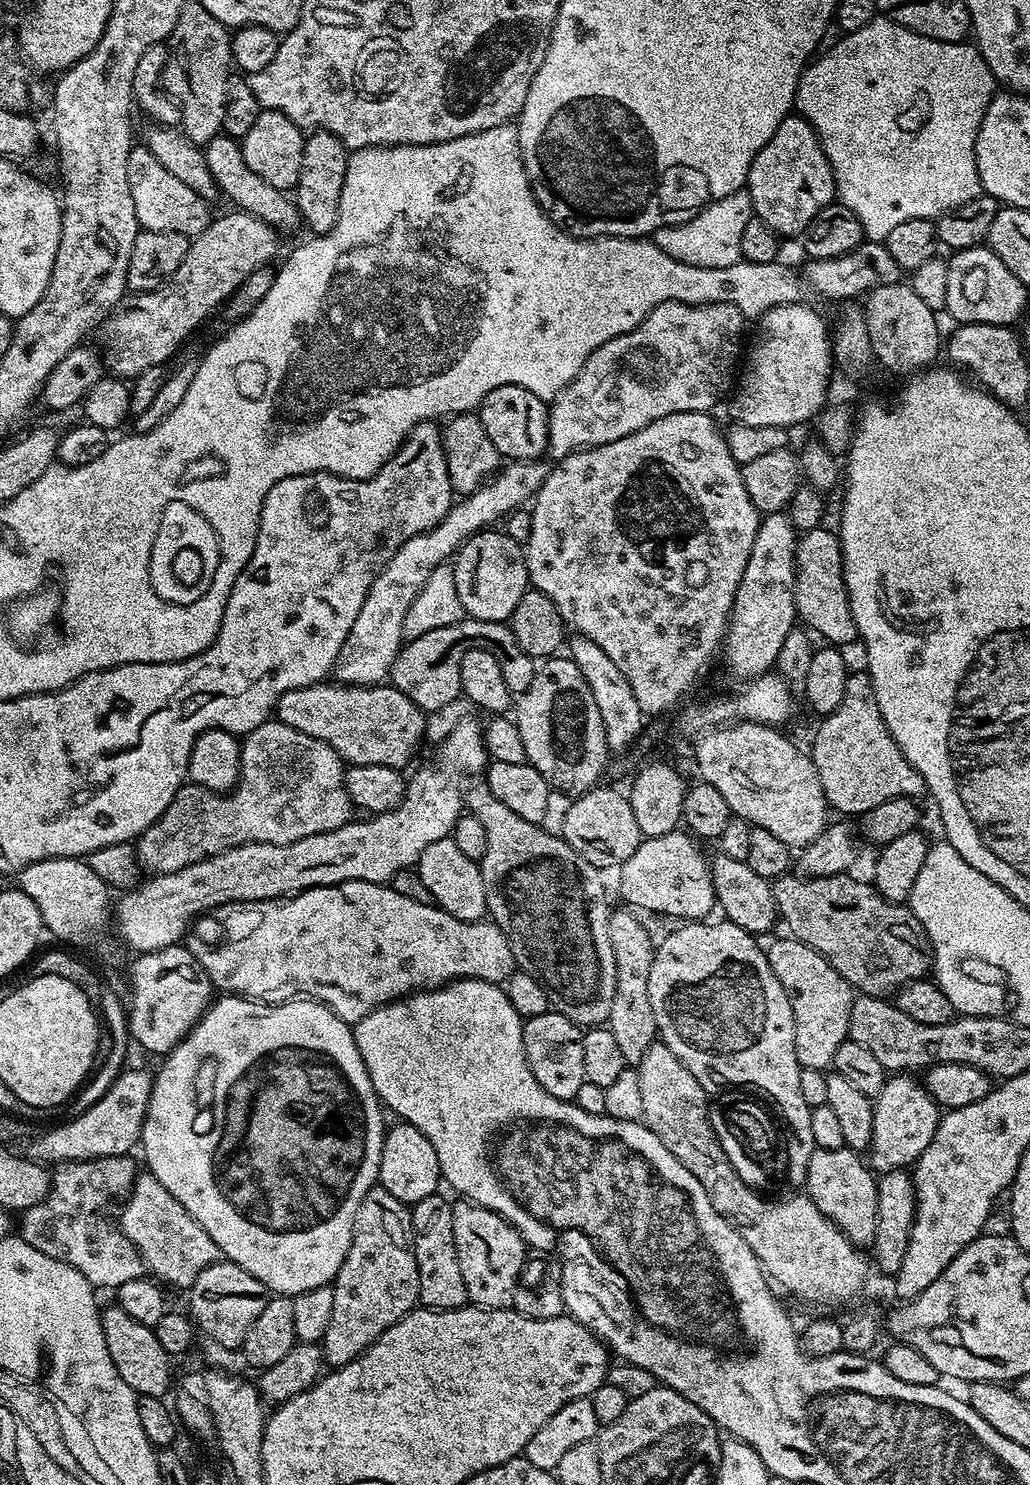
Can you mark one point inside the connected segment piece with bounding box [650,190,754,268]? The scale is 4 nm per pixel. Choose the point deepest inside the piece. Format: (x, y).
(711, 239)

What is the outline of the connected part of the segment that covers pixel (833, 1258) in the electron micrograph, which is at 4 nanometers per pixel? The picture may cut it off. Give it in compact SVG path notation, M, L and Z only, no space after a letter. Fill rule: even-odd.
M663 1042L651 1044L636 1073L642 1093L643 1124L702 1182L710 1206L742 1234L746 1246L754 1250L765 1273L777 1285L780 1283L786 1291L816 1304L844 1304L863 1290L868 1268L870 1272L869 1257L848 1241L833 1220L822 1215L807 1194L772 1200L776 1198L755 1192L738 1178L738 1170L730 1166L730 1158L726 1158L726 1150L722 1150L714 1126L710 1126L709 1093L678 1062L670 1046Z

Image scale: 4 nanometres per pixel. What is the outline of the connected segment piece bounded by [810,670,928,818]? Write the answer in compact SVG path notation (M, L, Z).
M853 671L849 675L842 706L819 723L810 755L822 782L824 797L835 811L837 808L840 814L856 818L890 798L920 798L927 793L928 787L922 774L918 774L902 750L898 750L898 742L894 742L882 718L882 710L878 710L874 686L867 671Z

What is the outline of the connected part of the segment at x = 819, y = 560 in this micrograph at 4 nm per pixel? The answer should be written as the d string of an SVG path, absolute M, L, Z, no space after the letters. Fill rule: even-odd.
M821 526L810 530L809 532L803 533L799 537L796 545L796 614L799 623L803 625L805 629L811 630L817 637L821 636L821 641L827 642L832 646L845 646L844 644L857 643L858 637L856 635L856 623L854 622L854 614L850 614L850 598L848 597L848 591L846 590L846 582L844 581L844 559L842 558L842 550L840 549L840 537L835 531L832 532L828 529L828 526Z

